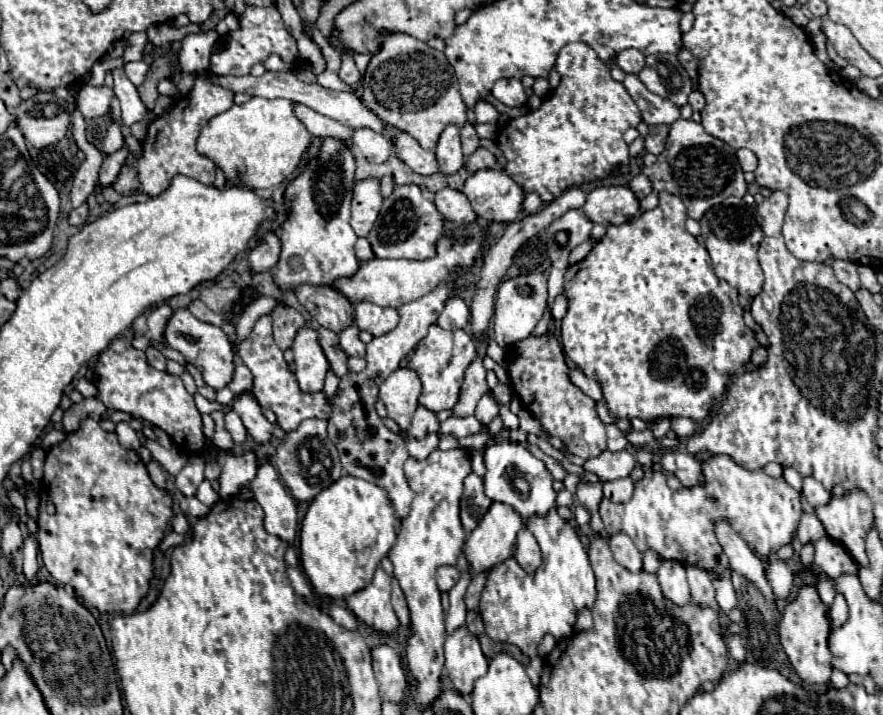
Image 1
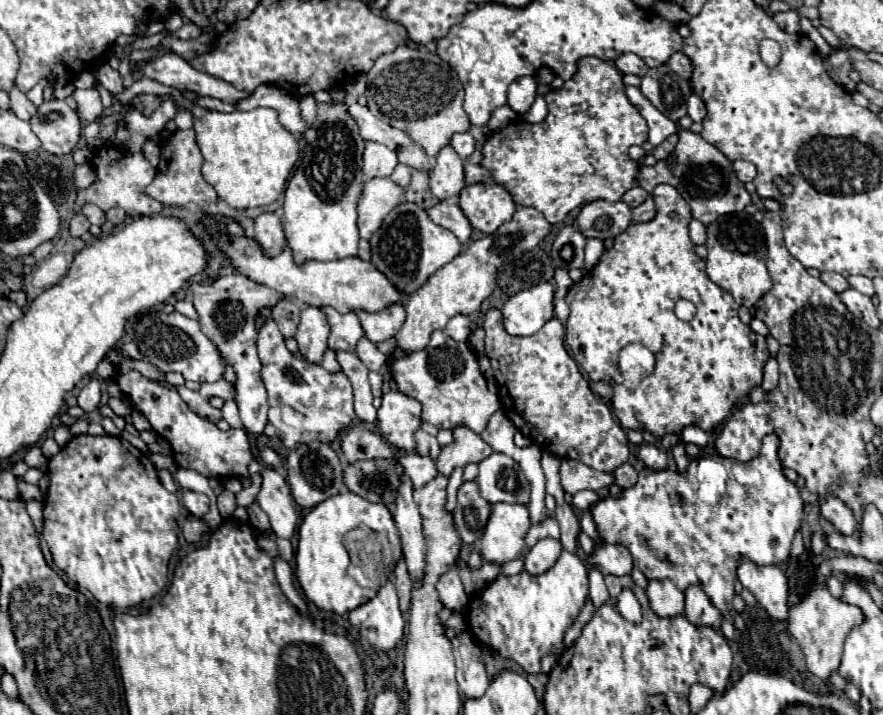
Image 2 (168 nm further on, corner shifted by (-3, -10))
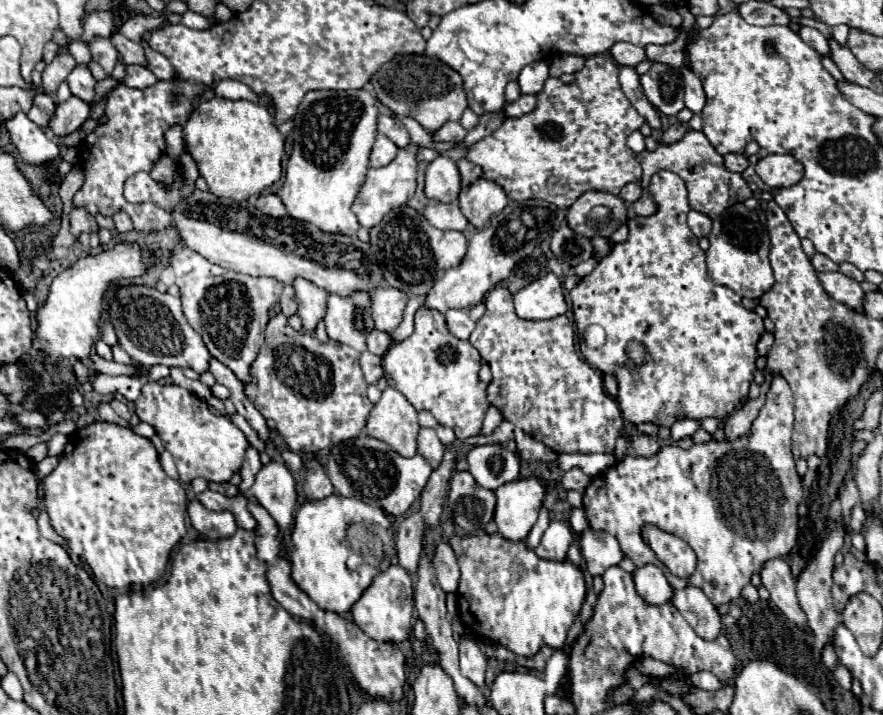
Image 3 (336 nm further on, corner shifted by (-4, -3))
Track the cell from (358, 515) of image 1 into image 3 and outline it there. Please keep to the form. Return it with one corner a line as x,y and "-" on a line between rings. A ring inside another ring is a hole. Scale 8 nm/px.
328,496
324,500
316,500
316,502
306,502
300,506
300,510
294,516
294,530
292,530
292,546
290,546
290,570
292,570
292,580
296,582
296,586
306,592
322,610
330,610
336,614
346,614
354,602
362,596
362,592
366,590
368,584
364,584
364,576
360,578
358,572
352,572
346,568
346,558
350,554
350,544
346,540
346,530
350,524
358,524
358,522
366,522
368,526
380,526
388,532
392,532
390,528
390,520
388,516
380,510
380,508
372,508
370,504
364,504
360,500
352,500
352,498
344,498
344,496

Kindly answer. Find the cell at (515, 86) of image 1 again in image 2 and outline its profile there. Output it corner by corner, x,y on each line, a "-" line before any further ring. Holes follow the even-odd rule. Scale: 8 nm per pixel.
523,77
523,79
517,79
515,83
509,85
509,91
507,91
507,105
523,115
531,109
533,101
535,101
535,95
537,95
537,83
533,77

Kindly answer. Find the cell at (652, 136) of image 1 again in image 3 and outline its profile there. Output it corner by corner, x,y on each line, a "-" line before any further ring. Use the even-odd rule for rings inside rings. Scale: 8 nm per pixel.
672,124
672,126
662,134
662,142
664,142
664,144
678,142
686,132
688,132
688,126
686,126
686,124

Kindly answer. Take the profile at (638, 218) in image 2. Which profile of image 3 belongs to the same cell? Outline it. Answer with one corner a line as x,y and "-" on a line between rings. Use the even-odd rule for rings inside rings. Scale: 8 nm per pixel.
690,130
680,142
674,144
658,144
656,150
644,150
640,154
636,154
644,174
640,180
642,186
642,198
636,200
632,204
634,212
638,216
650,216
650,192
648,192
648,182
652,178
652,174
660,172
660,170
672,170
674,174
678,174
686,186
688,186
688,202
692,210
698,210
710,218
716,218
720,212
724,212
724,208
736,204
736,202
744,202
746,198
752,196
752,190
748,188
746,180
740,174
728,172
724,168
724,160
722,156
712,148
712,144
708,144
708,138
702,132

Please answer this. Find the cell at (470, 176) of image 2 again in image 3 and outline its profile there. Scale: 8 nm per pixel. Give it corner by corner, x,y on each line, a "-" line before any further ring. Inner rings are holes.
460,158
460,160
456,162
456,166
458,166
458,170
460,170
460,176
462,176
462,184
464,184
464,186
466,186
466,184
472,184
474,180
478,180
478,178
482,176
482,168
476,166
476,164
472,164
472,162
468,162
466,158

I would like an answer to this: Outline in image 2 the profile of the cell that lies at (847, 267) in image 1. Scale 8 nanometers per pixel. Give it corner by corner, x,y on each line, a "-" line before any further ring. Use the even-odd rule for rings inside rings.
821,273
821,281
823,281
825,285
829,285
829,287
831,287
833,291
837,291
837,293
843,293
843,291
849,289
847,279
845,279
843,275
839,275
839,273

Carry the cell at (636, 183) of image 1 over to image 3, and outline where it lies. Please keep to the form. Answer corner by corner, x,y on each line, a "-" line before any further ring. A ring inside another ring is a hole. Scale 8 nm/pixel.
626,184
622,190
620,190
620,198
624,200
624,202
628,202
628,204
632,204
632,202
636,202
638,198
640,198
640,194
642,194
642,188
638,186
638,184

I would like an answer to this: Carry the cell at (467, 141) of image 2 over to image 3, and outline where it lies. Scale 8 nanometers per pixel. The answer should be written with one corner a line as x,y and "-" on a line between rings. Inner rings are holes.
446,122
436,132
432,132
434,142
460,142
466,136
466,130
460,122

